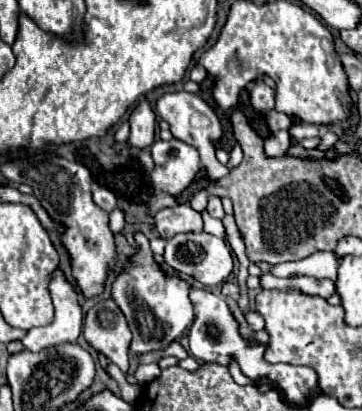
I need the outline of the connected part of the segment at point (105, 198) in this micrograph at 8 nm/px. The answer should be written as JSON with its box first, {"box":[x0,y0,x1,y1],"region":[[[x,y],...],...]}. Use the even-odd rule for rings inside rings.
{"box":[92,183,117,213],"region":[[[96,183],[92,186],[92,197],[93,201],[95,201],[101,209],[105,209],[107,213],[111,213],[111,211],[117,207],[117,197],[115,197],[115,193],[111,193],[109,189],[105,189],[105,187]]]}

